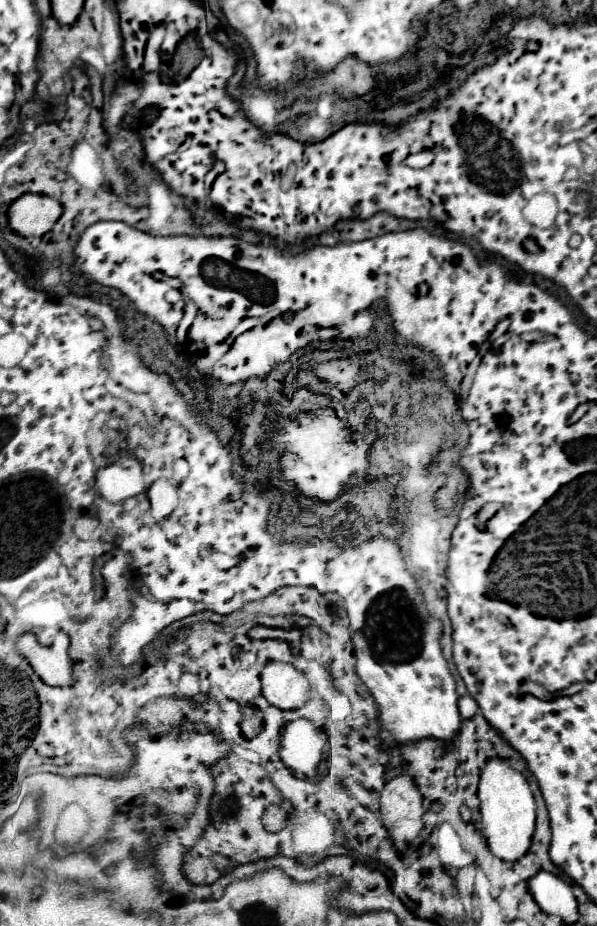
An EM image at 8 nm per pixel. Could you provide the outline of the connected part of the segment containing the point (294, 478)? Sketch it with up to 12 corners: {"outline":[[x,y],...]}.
{"outline":[[300,414],[272,444],[282,476],[336,500],[364,476],[376,432],[354,442],[334,416]]}

